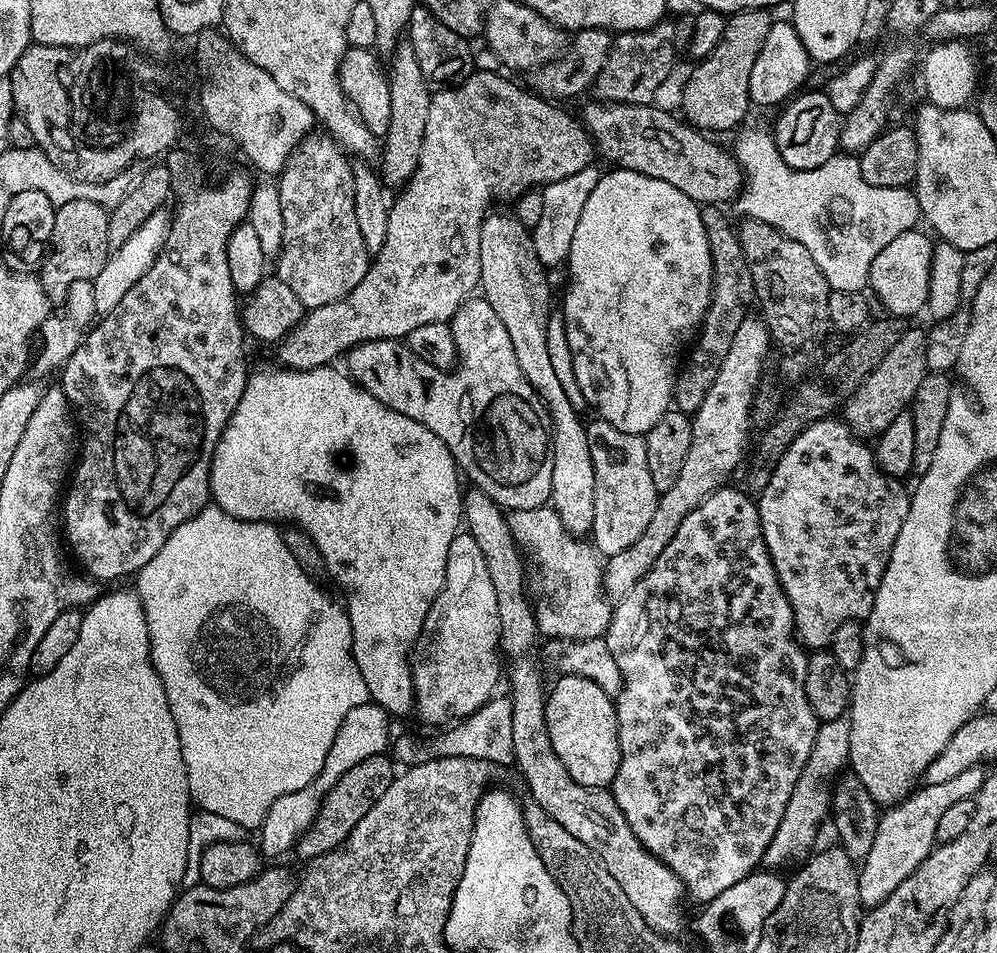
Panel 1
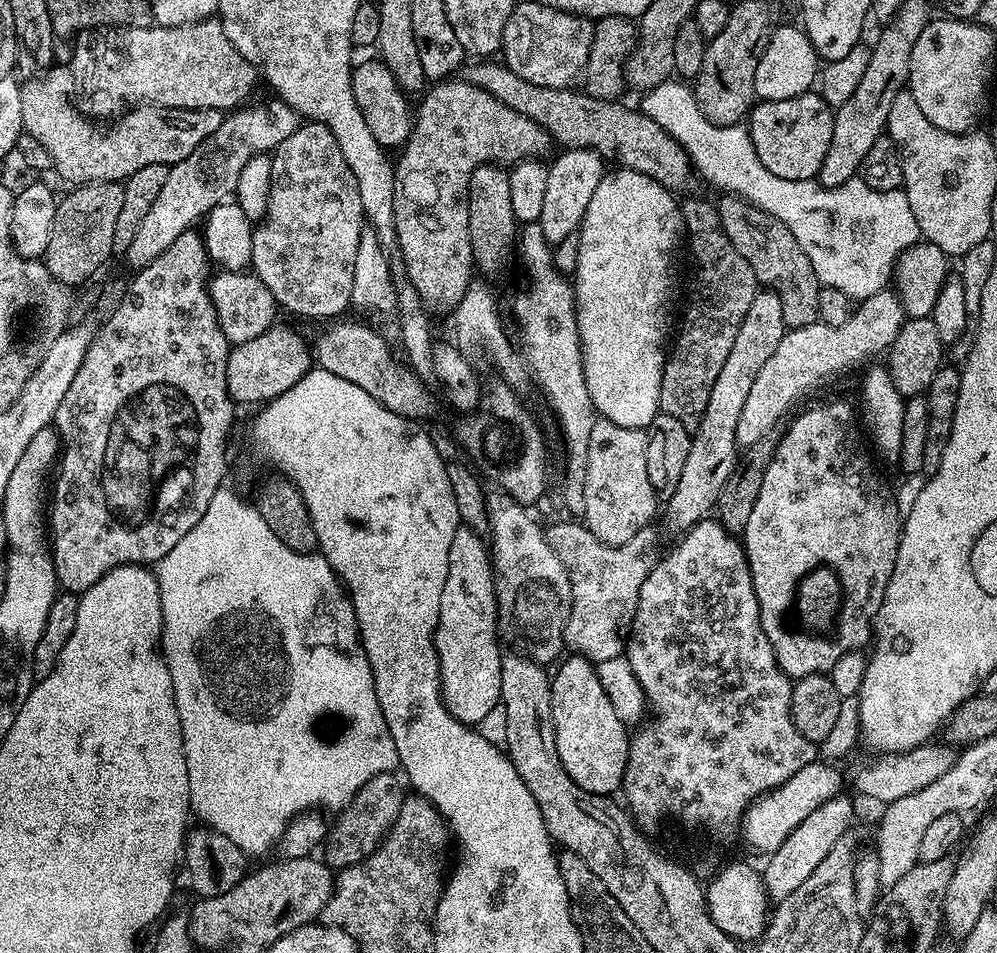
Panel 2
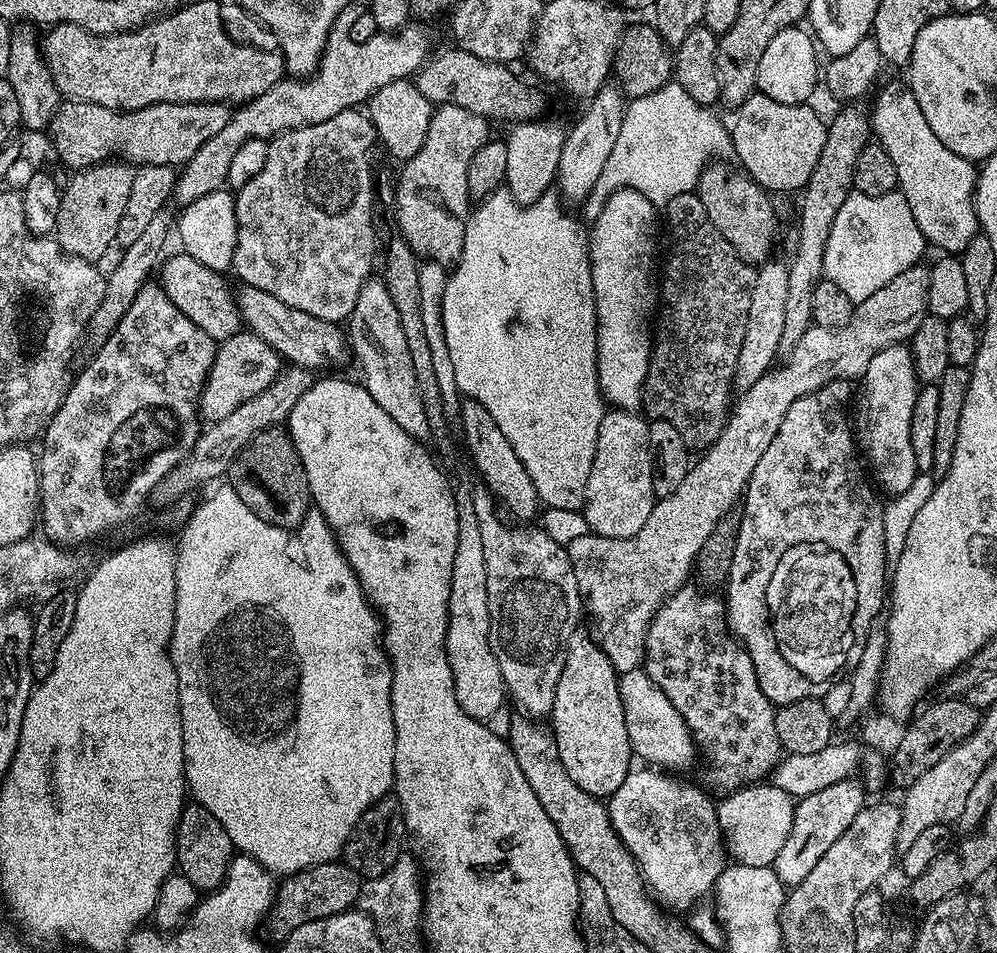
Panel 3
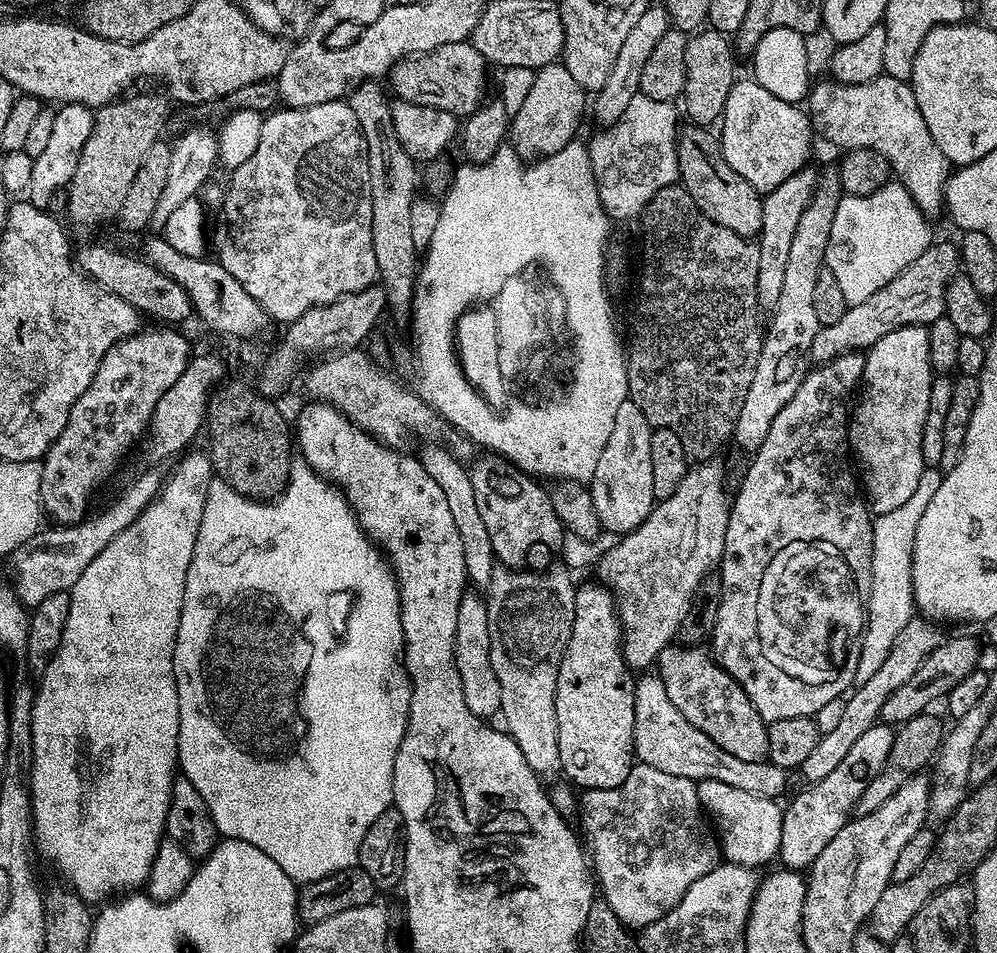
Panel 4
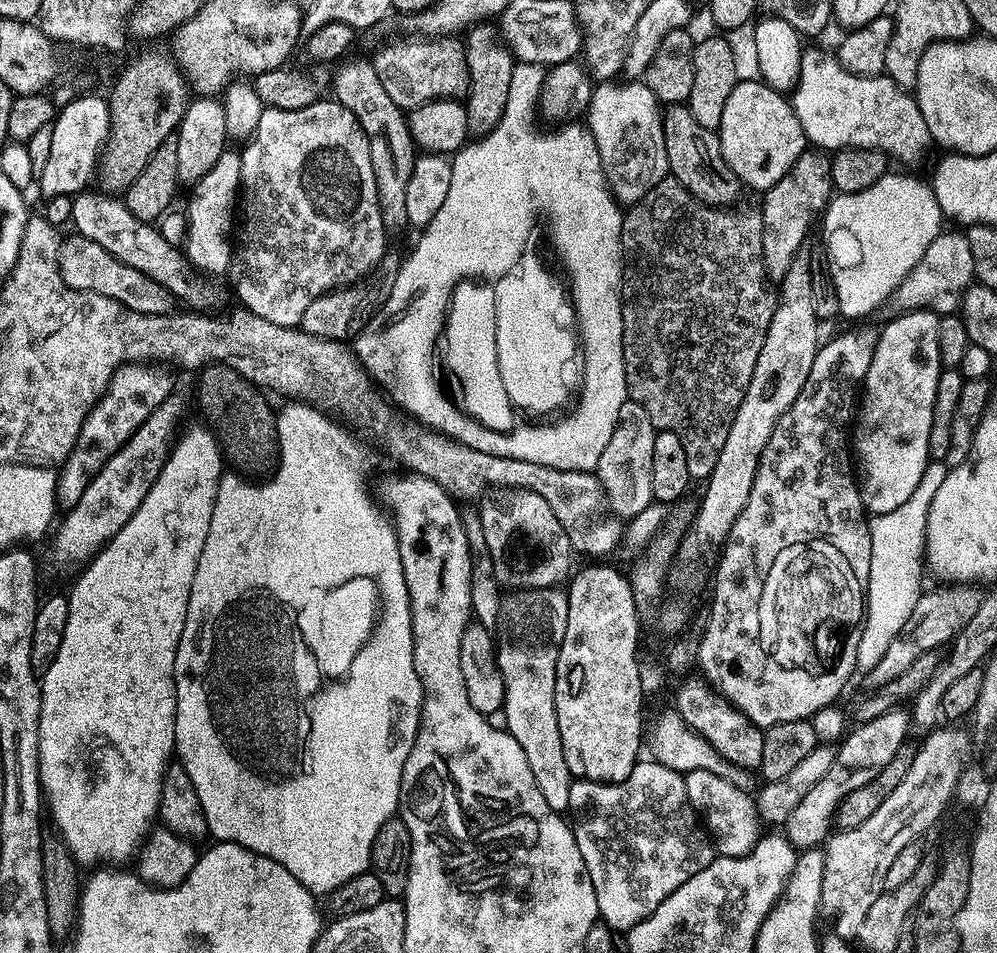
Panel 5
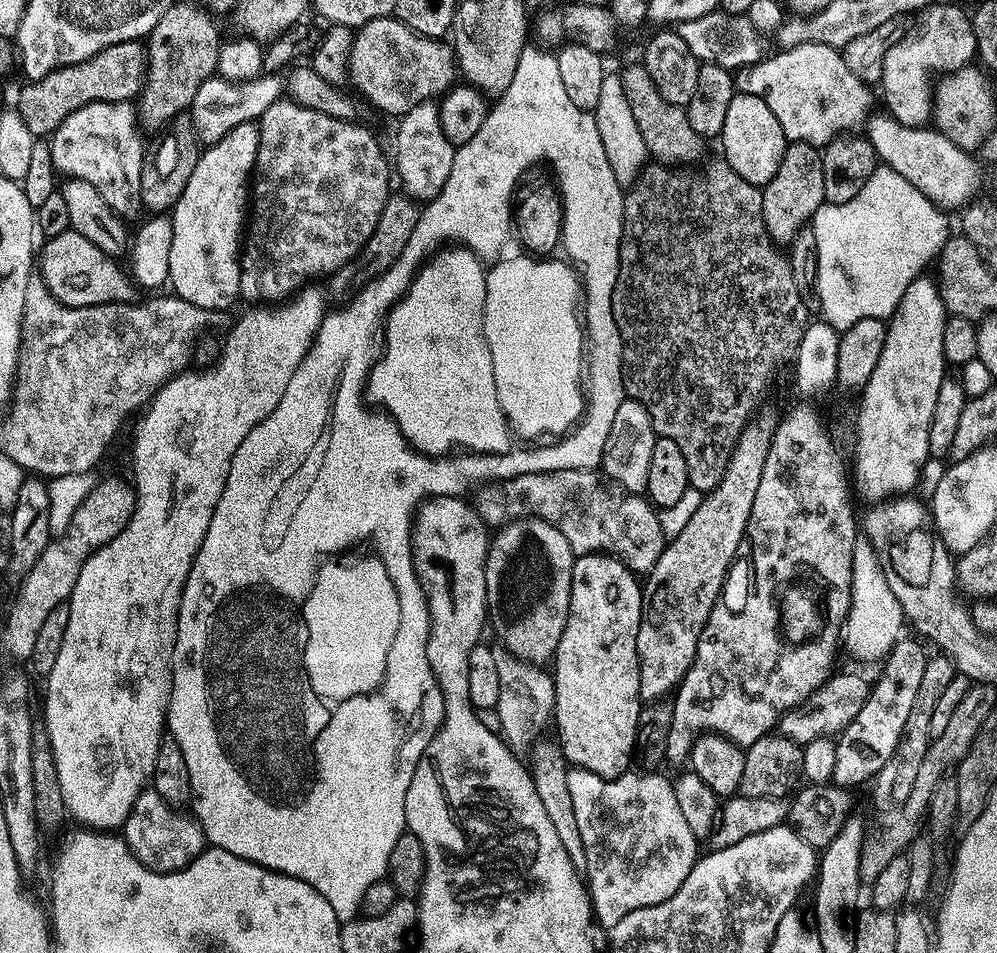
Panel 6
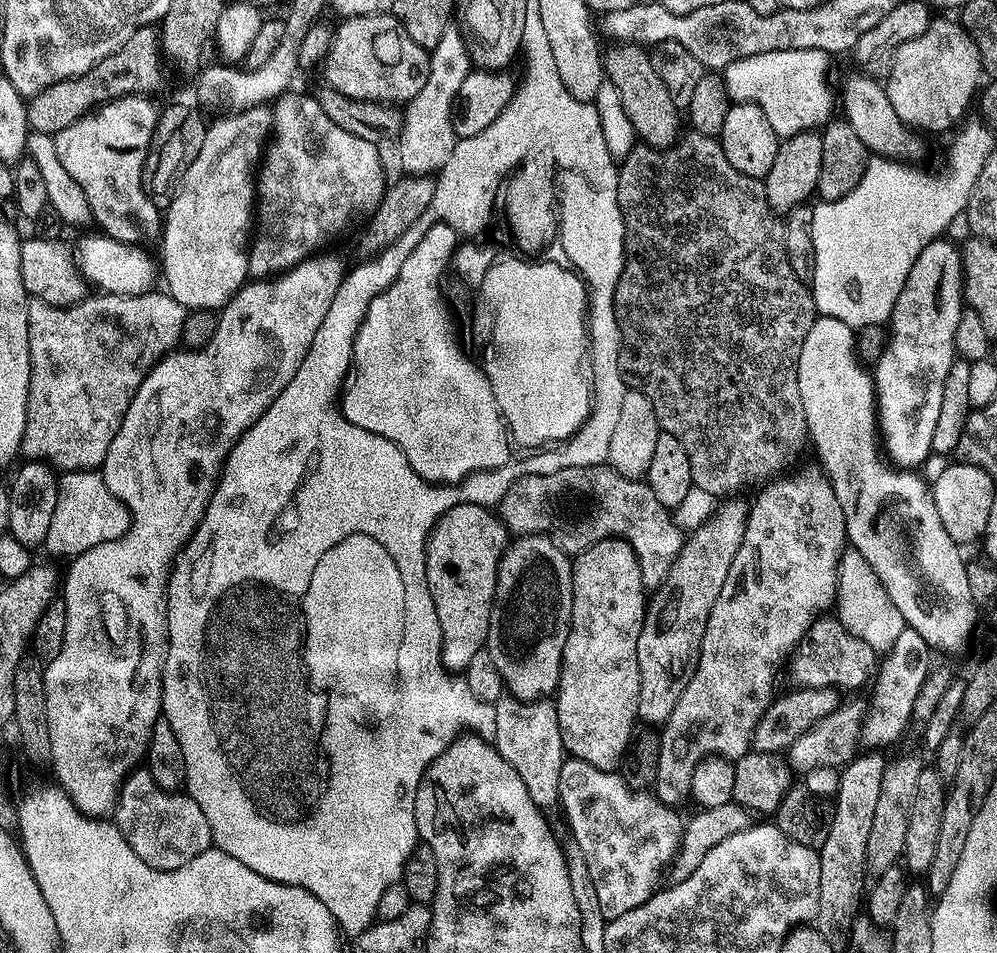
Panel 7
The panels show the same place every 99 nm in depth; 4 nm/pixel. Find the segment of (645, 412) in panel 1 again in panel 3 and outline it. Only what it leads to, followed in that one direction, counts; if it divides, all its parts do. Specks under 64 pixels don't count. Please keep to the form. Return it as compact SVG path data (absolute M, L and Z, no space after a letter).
M619 188L606 202L602 214L591 225L590 259L592 261L592 285L596 299L596 373L600 394L609 405L625 410L636 410L644 403L644 383L652 357L653 333L648 332L648 315L658 304L658 284L652 281L652 256L648 247L652 244L652 223L658 220L654 206L638 190Z

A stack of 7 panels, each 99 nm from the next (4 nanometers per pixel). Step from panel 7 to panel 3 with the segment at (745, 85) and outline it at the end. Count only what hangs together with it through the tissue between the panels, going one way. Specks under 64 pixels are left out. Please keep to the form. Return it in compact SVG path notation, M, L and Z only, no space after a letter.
M903 83L900 84L888 84L880 93L875 93L876 101L873 102L872 108L870 107L870 132L873 137L880 143L886 150L886 154L890 154L890 162L894 162L896 167L896 182L898 185L898 191L904 195L906 202L910 202L910 214L914 214L914 222L918 222L918 230L922 230L925 241L929 245L932 244L936 248L941 248L939 251L944 254L959 254L966 250L966 246L970 246L972 239L977 236L980 223L976 217L976 207L972 205L972 195L976 193L976 178L978 175L978 168L971 160L967 160L959 154L954 154L953 150L944 146L942 142L934 136L933 130L930 130L930 125L926 122L926 118L923 117L922 109L918 106L918 101L908 86Z

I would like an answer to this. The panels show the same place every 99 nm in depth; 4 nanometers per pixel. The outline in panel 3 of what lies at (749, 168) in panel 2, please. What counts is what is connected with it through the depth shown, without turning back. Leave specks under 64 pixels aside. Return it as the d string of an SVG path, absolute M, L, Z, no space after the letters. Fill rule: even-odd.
M675 82L663 84L654 94L638 96L627 101L622 118L622 131L618 133L618 142L614 142L614 150L610 150L610 158L606 158L606 166L602 166L602 174L594 182L594 190L582 201L584 216L588 222L594 222L598 214L606 206L610 194L619 188L638 190L653 206L663 206L670 198L678 198L678 194L696 191L696 183L707 164L714 158L724 158L732 152L732 137L726 124L712 113L711 107L694 102L686 90ZM853 190L846 202L842 202L842 210L834 214L834 222L830 226L829 237L826 238L823 279L840 287L849 302L859 302L882 290L882 286L898 278L902 270L910 270L914 265L921 263L925 259L924 248L926 249L926 241L922 230L918 230L918 222L914 222L914 214L910 214L910 202L906 202L902 193L897 190L867 196Z

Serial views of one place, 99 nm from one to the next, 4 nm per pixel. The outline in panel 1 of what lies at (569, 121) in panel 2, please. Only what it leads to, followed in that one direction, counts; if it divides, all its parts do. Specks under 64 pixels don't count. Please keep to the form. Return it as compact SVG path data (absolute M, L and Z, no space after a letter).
M591 102L584 108L582 123L597 153L600 152L609 160L609 165L626 170L634 170L638 174L646 174L650 178L662 178L662 182L670 182L686 194L694 203L727 205L735 201L742 191L742 169L731 151L726 152L715 144L701 129L692 127L679 115L671 116L664 108L656 108L652 104L605 104Z

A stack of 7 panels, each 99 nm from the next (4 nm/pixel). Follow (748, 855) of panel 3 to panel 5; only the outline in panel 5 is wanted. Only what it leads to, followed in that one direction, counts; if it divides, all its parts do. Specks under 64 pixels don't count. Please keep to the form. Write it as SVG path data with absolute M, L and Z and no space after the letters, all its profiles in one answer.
M694 770L683 775L686 796L695 813L703 820L709 832L712 844L719 856L740 857L748 853L756 843L760 830L760 821L755 805L745 789L726 782L721 776L708 770Z

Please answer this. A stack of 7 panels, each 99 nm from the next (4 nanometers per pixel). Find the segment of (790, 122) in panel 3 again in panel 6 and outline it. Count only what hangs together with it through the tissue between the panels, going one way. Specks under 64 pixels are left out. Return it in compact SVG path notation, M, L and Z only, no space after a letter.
M737 91L726 110L726 122L722 122L718 143L724 147L722 159L735 172L742 174L746 182L763 186L774 178L774 174L778 174L778 162L782 162L782 154L788 149L790 141L785 138L782 126L778 126L778 118L774 118L770 106L766 106L762 98Z

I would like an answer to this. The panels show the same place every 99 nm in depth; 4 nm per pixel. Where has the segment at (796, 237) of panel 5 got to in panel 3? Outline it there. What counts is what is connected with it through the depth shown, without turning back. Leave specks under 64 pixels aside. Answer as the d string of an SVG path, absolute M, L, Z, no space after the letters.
M769 258L756 268L754 290L750 294L750 314L746 314L746 334L742 334L742 350L738 350L738 366L732 379L737 393L750 390L758 378L762 378L777 363L776 356L781 355L780 343L782 330L786 323L786 282L788 281L788 266L782 259Z

